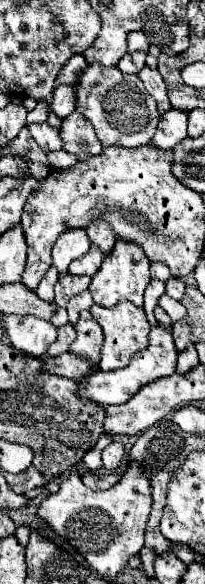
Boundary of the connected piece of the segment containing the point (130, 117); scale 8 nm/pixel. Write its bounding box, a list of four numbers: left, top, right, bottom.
[75,62,159,148]

